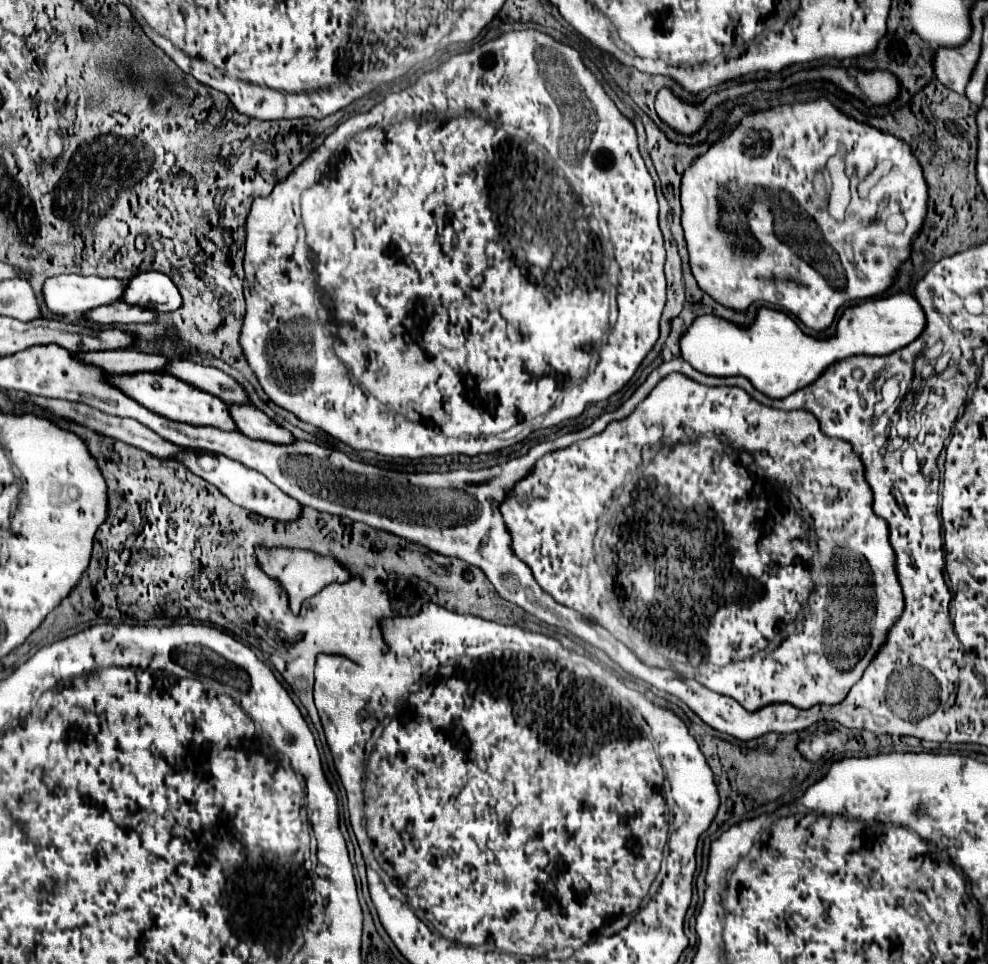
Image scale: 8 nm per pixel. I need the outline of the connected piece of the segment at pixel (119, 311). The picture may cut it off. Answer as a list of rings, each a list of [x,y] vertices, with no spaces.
[[[114,302],[106,306],[98,306],[84,314],[86,320],[92,320],[96,324],[108,326],[108,324],[132,324],[132,322],[154,322],[158,312],[148,312],[146,308],[134,308],[124,302]]]

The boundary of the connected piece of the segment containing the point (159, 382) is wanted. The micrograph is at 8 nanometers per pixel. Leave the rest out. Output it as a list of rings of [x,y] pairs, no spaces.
[[[134,372],[134,374],[108,374],[104,376],[106,380],[110,380],[112,386],[116,386],[118,390],[122,390],[126,396],[130,396],[132,400],[140,402],[142,406],[146,406],[152,412],[158,412],[160,416],[166,416],[170,420],[176,422],[186,422],[192,426],[216,426],[222,430],[236,430],[234,420],[230,418],[230,412],[226,408],[226,404],[208,394],[202,392],[170,374],[152,374],[152,372]]]

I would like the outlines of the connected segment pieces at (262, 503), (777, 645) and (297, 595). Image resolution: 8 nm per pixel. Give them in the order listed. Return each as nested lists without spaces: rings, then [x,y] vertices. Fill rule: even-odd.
[[[188,448],[174,454],[174,460],[184,464],[190,472],[204,478],[206,482],[214,484],[230,502],[234,502],[240,508],[246,508],[246,510],[250,510],[254,514],[260,514],[264,518],[282,520],[282,522],[292,522],[292,520],[298,520],[302,516],[302,504],[298,504],[298,500],[286,496],[264,474],[254,472],[254,470],[250,470],[248,466],[244,466],[244,464],[240,464],[236,460],[230,460],[230,458],[222,456],[222,454],[216,454],[216,458],[214,458],[207,453],[190,452]]]
[[[670,374],[670,376],[666,376],[666,378],[664,378],[664,380],[662,380],[662,382],[658,382],[658,384],[656,384],[656,388],[654,388],[654,390],[652,390],[652,392],[650,392],[650,396],[648,396],[648,398],[646,398],[646,400],[644,400],[644,402],[642,402],[642,404],[638,404],[638,408],[636,408],[636,410],[634,410],[634,412],[632,412],[632,414],[630,414],[630,416],[628,416],[628,418],[626,418],[626,420],[620,420],[620,422],[614,422],[614,424],[610,424],[610,426],[608,426],[608,428],[606,428],[606,432],[600,432],[600,434],[598,434],[598,436],[594,436],[594,438],[590,438],[590,440],[582,440],[582,442],[578,442],[578,444],[572,444],[572,446],[568,446],[568,448],[564,448],[564,450],[558,450],[558,452],[552,452],[552,454],[546,454],[546,458],[544,458],[544,460],[538,460],[538,464],[536,464],[536,468],[534,468],[534,472],[532,472],[532,474],[530,474],[530,476],[528,476],[528,478],[526,478],[526,480],[520,480],[520,482],[518,482],[518,484],[516,484],[516,486],[514,486],[514,492],[510,492],[510,496],[508,496],[508,498],[506,498],[506,500],[504,500],[504,504],[502,504],[502,516],[504,516],[504,518],[506,518],[506,526],[508,526],[508,528],[510,528],[510,534],[512,534],[512,536],[514,536],[514,554],[516,554],[516,556],[518,556],[518,558],[520,558],[520,560],[524,560],[524,562],[526,562],[526,564],[530,564],[530,570],[532,570],[532,574],[534,574],[534,578],[536,578],[536,582],[538,582],[538,584],[540,584],[540,586],[542,586],[542,588],[544,588],[544,590],[546,590],[546,592],[548,592],[548,594],[552,594],[552,596],[554,596],[554,600],[560,600],[560,604],[566,604],[566,606],[570,606],[570,608],[574,608],[574,610],[578,610],[578,612],[582,612],[582,616],[586,616],[586,618],[588,618],[588,620],[594,620],[594,622],[600,622],[600,624],[602,624],[602,626],[604,626],[604,628],[606,628],[606,630],[610,630],[610,632],[612,632],[612,634],[614,634],[614,636],[616,636],[616,638],[618,638],[618,640],[622,640],[622,642],[624,642],[624,644],[626,644],[626,646],[628,646],[628,648],[630,648],[630,650],[634,650],[634,652],[636,652],[636,654],[638,654],[638,656],[640,656],[640,658],[642,658],[642,660],[644,660],[644,662],[646,662],[646,664],[654,664],[654,666],[658,666],[658,668],[670,668],[670,670],[674,670],[674,672],[678,672],[678,674],[680,674],[680,676],[682,676],[682,678],[694,678],[694,680],[696,680],[696,682],[700,682],[700,684],[704,684],[704,686],[706,686],[706,688],[710,688],[710,690],[712,690],[712,692],[720,692],[720,694],[724,694],[724,696],[732,696],[732,698],[734,698],[734,700],[738,700],[738,702],[740,702],[740,704],[742,704],[742,706],[744,706],[744,708],[746,708],[746,710],[750,710],[750,712],[754,712],[754,710],[758,710],[758,708],[762,708],[762,706],[766,706],[766,704],[772,704],[772,702],[788,702],[788,704],[792,704],[792,706],[798,706],[798,708],[812,708],[812,706],[816,706],[816,704],[838,704],[838,702],[842,702],[842,700],[844,700],[844,698],[846,698],[846,694],[848,694],[848,692],[850,692],[850,688],[852,688],[852,686],[854,686],[854,684],[856,684],[856,682],[858,682],[858,680],[860,680],[860,678],[862,678],[862,672],[864,672],[864,670],[866,670],[866,666],[868,666],[868,664],[870,664],[870,660],[872,660],[872,658],[874,658],[874,652],[876,652],[876,650],[878,650],[878,644],[882,644],[882,640],[884,640],[884,638],[886,638],[886,632],[888,632],[888,628],[890,628],[890,624],[894,624],[894,620],[896,620],[896,618],[898,618],[898,616],[900,616],[900,614],[902,614],[902,608],[904,608],[904,598],[902,598],[902,588],[900,588],[900,584],[898,584],[898,578],[896,578],[896,570],[894,570],[894,550],[892,550],[892,546],[890,546],[890,542],[888,542],[888,526],[886,526],[886,522],[884,522],[884,520],[882,520],[882,518],[878,518],[878,516],[876,516],[876,514],[874,514],[874,512],[872,512],[872,492],[870,492],[870,486],[868,486],[868,484],[866,484],[866,480],[864,480],[864,466],[862,466],[862,462],[860,462],[860,458],[858,458],[858,456],[856,456],[856,454],[854,454],[854,452],[852,452],[852,446],[850,446],[850,444],[846,444],[846,442],[844,442],[844,440],[840,440],[840,438],[828,438],[828,436],[824,436],[824,434],[822,434],[822,432],[820,432],[820,428],[818,428],[818,420],[816,420],[816,418],[814,418],[814,416],[812,416],[812,414],[810,414],[810,412],[806,412],[806,410],[794,410],[794,412],[784,412],[784,410],[776,410],[776,408],[774,408],[774,410],[772,410],[772,408],[766,408],[766,406],[762,406],[762,404],[758,404],[758,402],[756,402],[756,400],[754,400],[754,398],[752,398],[752,396],[748,396],[748,394],[746,394],[746,392],[744,392],[744,390],[740,390],[740,388],[728,388],[728,386],[718,386],[718,388],[710,388],[710,386],[702,386],[702,384],[698,384],[698,382],[694,382],[694,380],[690,380],[690,378],[686,378],[686,376],[682,376],[682,374]],[[716,436],[724,436],[724,438],[726,438],[726,442],[728,442],[728,444],[730,444],[730,446],[732,446],[732,448],[734,448],[734,450],[746,450],[746,452],[764,452],[764,454],[768,454],[768,456],[770,456],[770,458],[772,458],[772,460],[774,460],[774,462],[776,462],[776,464],[778,464],[778,466],[780,466],[780,468],[782,468],[782,474],[780,474],[780,470],[778,470],[778,466],[776,466],[776,464],[772,464],[772,478],[764,478],[764,476],[762,476],[762,478],[760,478],[760,474],[758,474],[758,470],[746,470],[746,468],[744,468],[744,466],[742,466],[742,462],[740,462],[740,452],[734,452],[734,450],[732,450],[732,448],[724,448],[724,444],[722,444],[722,442],[720,442],[720,440],[718,440],[718,438],[716,438]],[[652,448],[658,448],[658,450],[656,450],[656,452],[658,452],[658,456],[656,456],[656,458],[654,458],[654,462],[650,462],[650,464],[646,464],[646,466],[644,466],[644,468],[638,468],[638,466],[636,466],[636,462],[640,462],[640,464],[642,464],[642,452],[644,452],[644,450],[652,450]],[[608,502],[610,502],[610,508],[608,508],[608,510],[606,510],[606,516],[608,516],[608,518],[606,518],[606,522],[604,522],[604,526],[602,526],[602,530],[600,530],[600,532],[598,532],[598,536],[596,536],[596,530],[598,530],[598,520],[600,520],[600,514],[602,514],[602,512],[604,512],[604,508],[606,508],[606,506],[608,506]],[[802,528],[806,528],[806,532],[804,532],[804,536],[802,536],[802,542],[796,542],[796,540],[788,540],[788,538],[790,538],[790,532],[792,532],[792,534],[794,534],[794,532],[796,532],[796,536],[798,536],[798,532],[802,532]],[[808,530],[814,530],[814,534],[812,534],[812,540],[814,540],[814,542],[816,542],[816,548],[818,548],[818,546],[832,546],[832,548],[830,548],[830,550],[828,550],[828,552],[830,552],[830,554],[828,554],[828,556],[824,556],[824,558],[826,558],[826,560],[822,560],[822,562],[820,562],[820,570],[822,570],[822,572],[820,572],[820,576],[818,576],[818,578],[816,578],[816,580],[812,580],[812,574],[810,574],[810,566],[808,566],[808,562],[810,562],[810,558],[812,558],[812,556],[814,556],[814,550],[816,550],[816,548],[812,548],[812,546],[810,546],[810,544],[808,544],[808,542],[810,542],[810,532],[808,532]],[[594,536],[596,536],[596,550],[598,550],[598,566],[596,566],[596,560],[594,560]],[[780,536],[788,536],[788,538],[786,538],[786,542],[782,542],[782,540],[780,540]]]
[[[256,548],[258,552],[258,562],[262,566],[262,570],[266,574],[270,574],[272,578],[280,580],[284,590],[288,592],[290,596],[290,608],[292,612],[298,612],[300,610],[300,604],[318,594],[326,584],[332,584],[332,582],[346,582],[350,578],[348,570],[336,562],[334,558],[330,556],[318,556],[310,550],[286,550],[286,548],[270,548],[270,550],[264,550],[264,548]]]

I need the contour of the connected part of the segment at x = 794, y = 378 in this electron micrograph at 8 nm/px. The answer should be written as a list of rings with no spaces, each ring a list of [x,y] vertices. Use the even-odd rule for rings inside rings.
[[[896,292],[886,298],[868,300],[848,308],[838,320],[834,338],[818,340],[800,330],[800,326],[784,312],[760,308],[756,322],[740,330],[718,316],[700,316],[680,342],[682,358],[698,372],[712,376],[744,376],[756,390],[768,398],[780,400],[792,392],[806,388],[824,374],[834,362],[850,356],[886,356],[912,344],[926,328],[926,314],[912,294]]]

